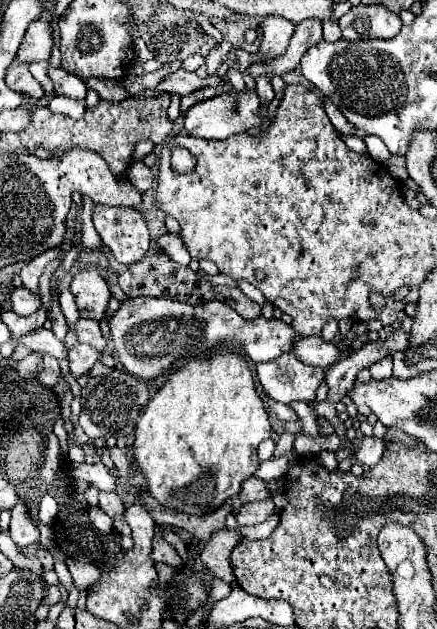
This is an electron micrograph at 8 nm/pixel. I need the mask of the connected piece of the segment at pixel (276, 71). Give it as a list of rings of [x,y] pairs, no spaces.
[[[309,18],[309,20],[303,20],[297,24],[297,30],[291,38],[291,44],[287,48],[287,52],[275,60],[269,60],[265,64],[253,64],[247,68],[247,74],[251,78],[259,78],[259,76],[267,76],[267,78],[273,78],[273,76],[281,76],[293,68],[299,66],[303,54],[323,38],[323,32],[321,32],[321,26],[323,22],[321,20],[315,20],[315,18]]]

